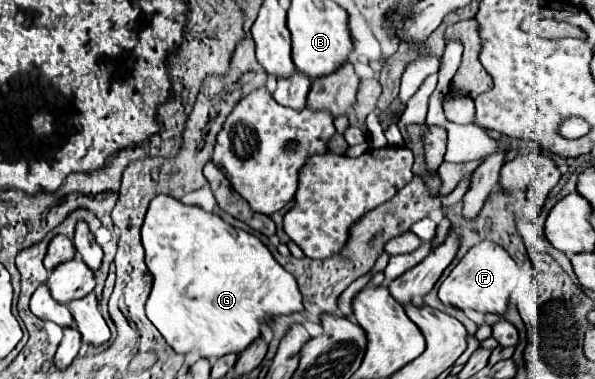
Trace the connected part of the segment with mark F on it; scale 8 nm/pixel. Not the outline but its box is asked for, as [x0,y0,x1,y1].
[438,241,518,315]

